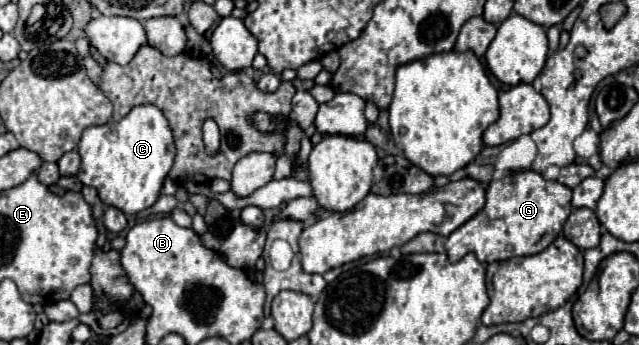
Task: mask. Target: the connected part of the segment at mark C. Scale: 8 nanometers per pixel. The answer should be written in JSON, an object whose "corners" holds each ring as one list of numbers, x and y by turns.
{"corners":[[142,104,132,108,120,122,86,128,78,152,82,156,78,180,84,186,94,186,106,206,114,206,124,214,138,214,158,200,176,146,164,114,152,104]]}

